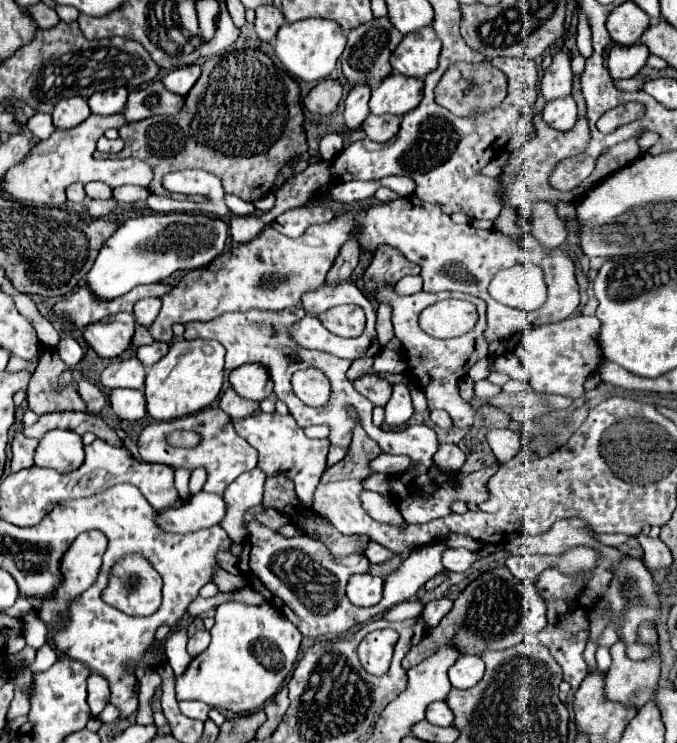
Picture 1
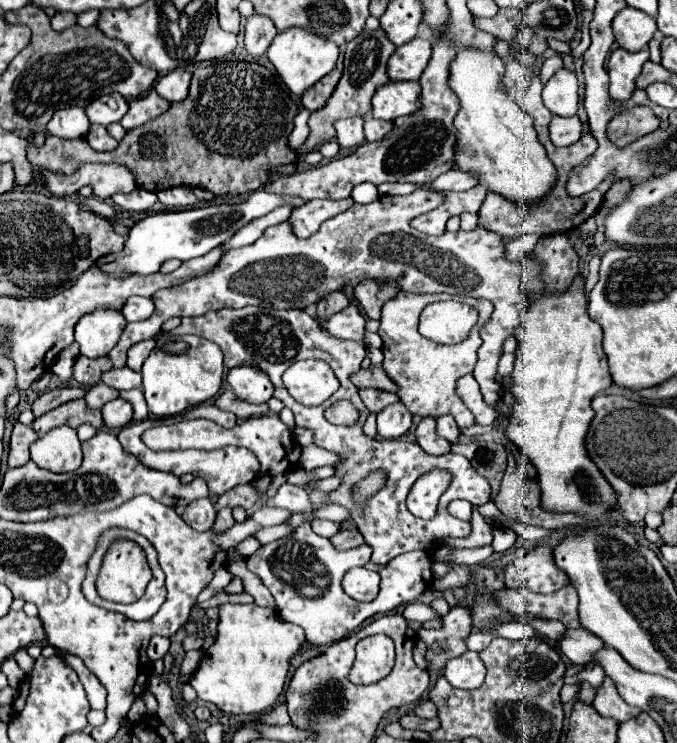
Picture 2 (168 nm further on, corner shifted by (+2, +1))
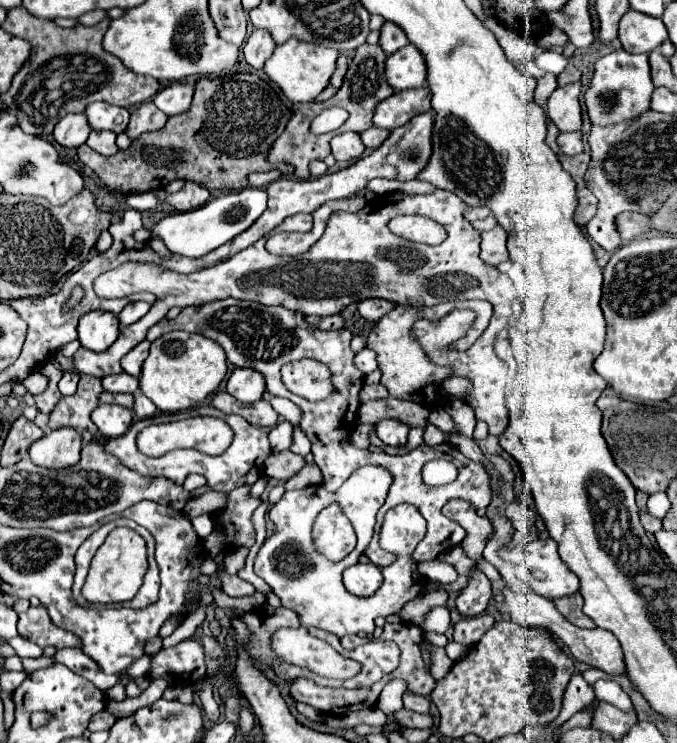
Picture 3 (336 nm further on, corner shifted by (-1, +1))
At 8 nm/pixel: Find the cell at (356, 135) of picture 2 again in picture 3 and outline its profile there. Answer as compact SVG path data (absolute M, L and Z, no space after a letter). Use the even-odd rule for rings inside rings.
M343 132L331 140L331 152L333 152L335 160L339 160L339 162L357 160L363 154L363 150L365 150L365 146L357 132Z

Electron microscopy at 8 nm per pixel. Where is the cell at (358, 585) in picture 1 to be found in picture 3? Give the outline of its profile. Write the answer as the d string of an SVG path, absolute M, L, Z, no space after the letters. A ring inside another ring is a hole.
M355 564L343 572L343 584L355 596L373 596L381 582L381 570L375 564Z

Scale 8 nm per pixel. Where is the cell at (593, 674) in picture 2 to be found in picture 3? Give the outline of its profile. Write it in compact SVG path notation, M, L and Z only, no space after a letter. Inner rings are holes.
M597 680L593 684L593 690L597 700L605 700L621 710L633 710L631 698L627 696L627 692L623 692L623 688L615 680Z

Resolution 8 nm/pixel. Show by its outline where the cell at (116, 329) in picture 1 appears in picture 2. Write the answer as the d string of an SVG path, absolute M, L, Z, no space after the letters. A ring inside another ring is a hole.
M96 310L92 314L82 316L74 332L74 340L80 346L80 354L88 358L106 356L118 344L124 326L124 316L114 310Z

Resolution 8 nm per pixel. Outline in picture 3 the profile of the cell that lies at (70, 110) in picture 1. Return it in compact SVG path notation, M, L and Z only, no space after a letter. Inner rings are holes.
M69 114L61 118L61 122L53 130L53 138L67 148L79 148L87 142L91 126L87 124L85 114Z

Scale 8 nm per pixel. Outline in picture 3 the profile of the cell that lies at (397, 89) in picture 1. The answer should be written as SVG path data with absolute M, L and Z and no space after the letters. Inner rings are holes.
M429 86L401 90L401 92L395 92L393 96L385 98L381 104L377 104L373 124L377 128L393 130L393 128L407 124L413 116L427 112L429 108L431 108Z

